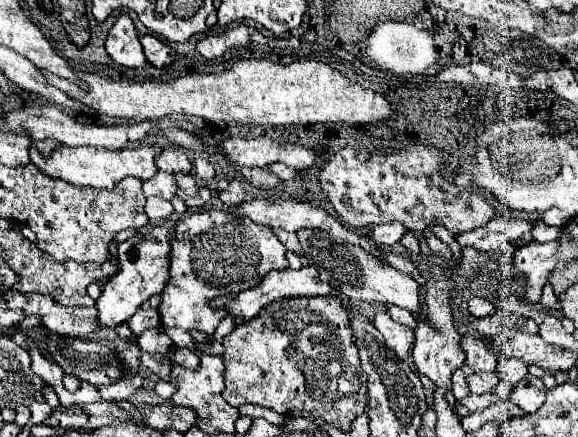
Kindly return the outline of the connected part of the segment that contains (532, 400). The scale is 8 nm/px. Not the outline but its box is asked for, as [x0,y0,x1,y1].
[511,375,547,413]

